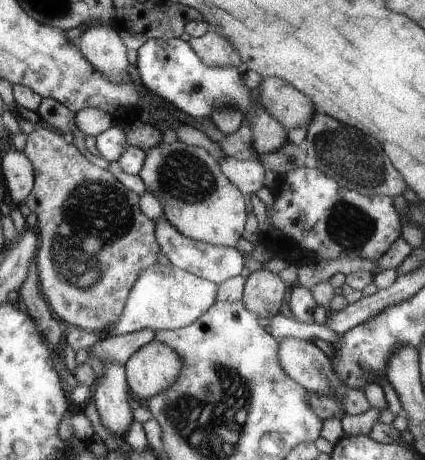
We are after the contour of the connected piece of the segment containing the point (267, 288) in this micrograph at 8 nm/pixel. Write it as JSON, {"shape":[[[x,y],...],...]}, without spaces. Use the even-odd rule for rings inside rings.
{"shape":[[[261,269],[249,273],[245,279],[242,302],[258,318],[272,317],[279,312],[285,292],[287,286],[279,280],[277,273]]]}

